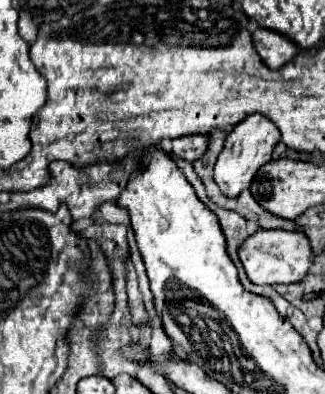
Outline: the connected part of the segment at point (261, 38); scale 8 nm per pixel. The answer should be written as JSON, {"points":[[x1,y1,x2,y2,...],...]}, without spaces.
{"points":[[256,28,252,32,252,40,258,56,272,70,288,64,298,52,296,44,292,44,286,36,280,36,278,32,268,32,266,28]]}

